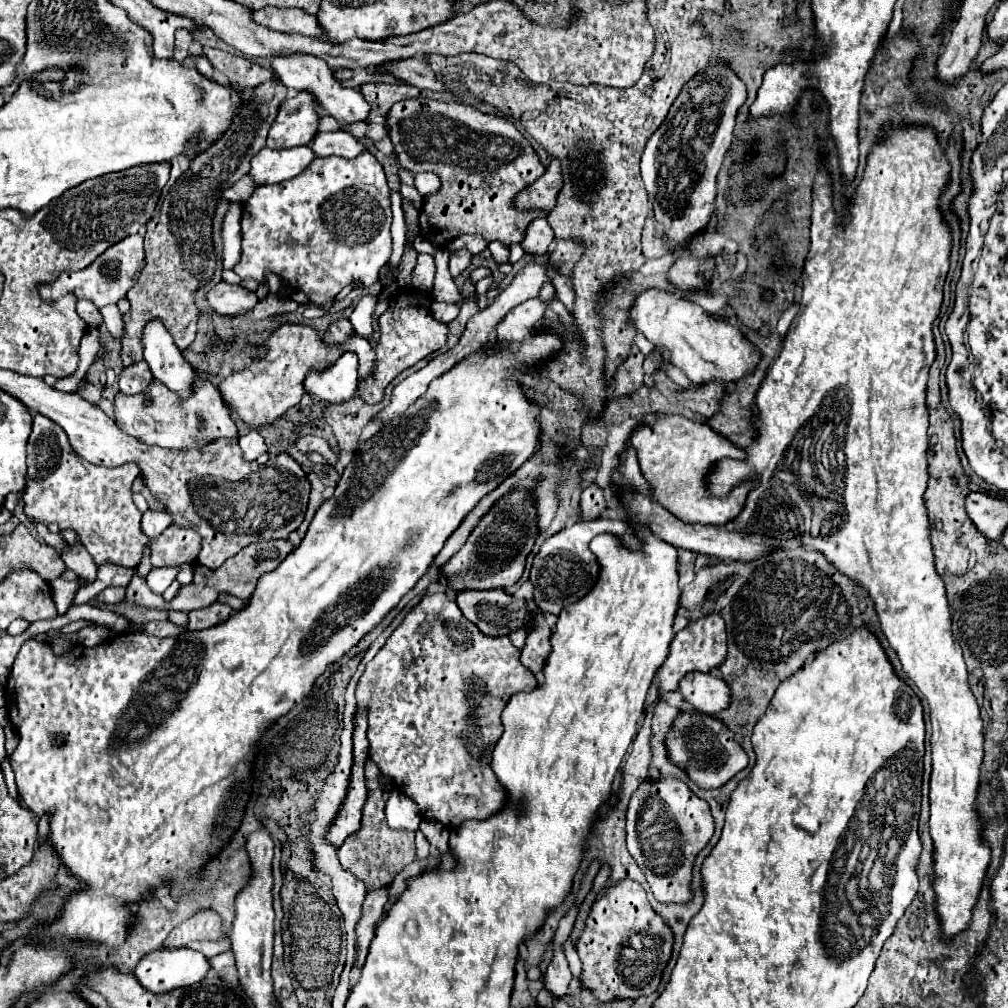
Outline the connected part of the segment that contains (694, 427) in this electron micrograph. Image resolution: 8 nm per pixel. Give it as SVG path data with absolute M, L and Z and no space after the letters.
M666 416L656 420L652 426L642 424L634 428L630 444L638 452L644 478L654 488L654 500L686 524L728 524L734 516L738 516L738 512L742 512L742 504L746 502L750 488L758 484L758 480L750 480L750 484L738 484L738 488L732 488L722 498L710 496L710 492L706 492L706 472L710 472L710 468L722 458L744 460L746 452L712 430L708 424L684 416Z

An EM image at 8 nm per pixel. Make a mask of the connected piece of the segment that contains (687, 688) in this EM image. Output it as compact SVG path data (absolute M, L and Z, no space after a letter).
M690 672L680 682L680 694L688 704L706 714L718 714L730 706L730 688L728 684L714 674Z

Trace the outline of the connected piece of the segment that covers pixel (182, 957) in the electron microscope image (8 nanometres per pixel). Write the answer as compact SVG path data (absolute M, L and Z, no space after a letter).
M160 948L140 958L134 974L146 990L162 994L202 982L208 970L210 962L200 952L188 948Z

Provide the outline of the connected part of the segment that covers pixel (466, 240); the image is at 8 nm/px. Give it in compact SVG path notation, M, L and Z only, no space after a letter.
M462 234L462 236L458 236L456 240L452 240L446 246L446 252L460 250L460 248L468 248L470 254L480 254L486 246L488 246L488 242L482 236L478 236L478 234Z

